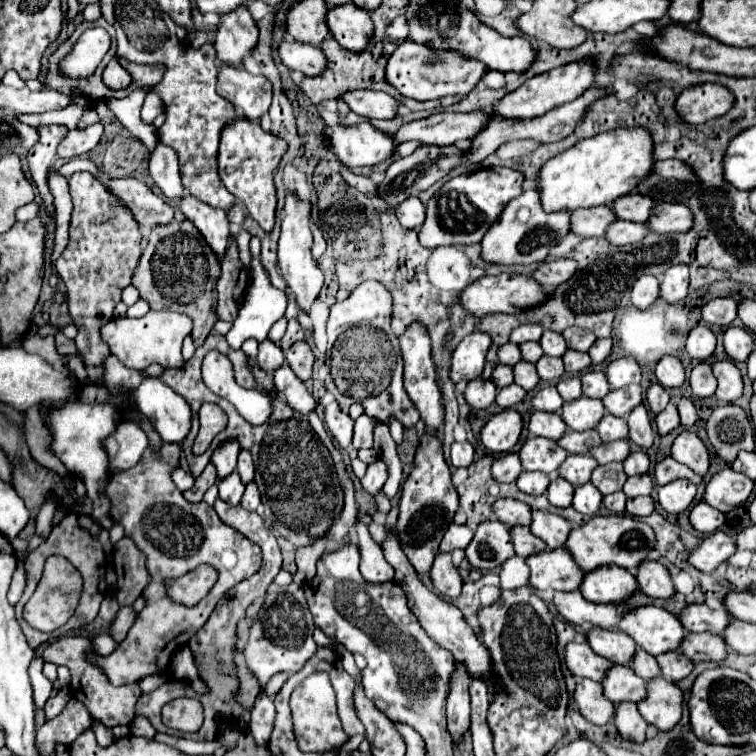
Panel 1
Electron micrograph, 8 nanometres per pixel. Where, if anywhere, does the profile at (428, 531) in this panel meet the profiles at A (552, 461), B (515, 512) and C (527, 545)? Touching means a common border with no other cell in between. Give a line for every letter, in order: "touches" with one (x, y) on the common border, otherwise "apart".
A: apart
B: apart
C: apart

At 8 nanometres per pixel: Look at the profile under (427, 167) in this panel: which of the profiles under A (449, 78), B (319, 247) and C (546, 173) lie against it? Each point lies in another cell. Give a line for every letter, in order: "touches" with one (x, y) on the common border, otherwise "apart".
A: apart
B: apart
C: apart

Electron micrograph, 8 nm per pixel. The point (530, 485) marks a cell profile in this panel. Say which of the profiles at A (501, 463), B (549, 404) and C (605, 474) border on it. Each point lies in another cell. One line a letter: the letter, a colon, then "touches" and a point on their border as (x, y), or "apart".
A: touches (517, 477)
B: apart
C: apart

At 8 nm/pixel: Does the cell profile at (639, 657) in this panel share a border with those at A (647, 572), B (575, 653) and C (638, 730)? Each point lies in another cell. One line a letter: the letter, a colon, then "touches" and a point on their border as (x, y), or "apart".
A: apart
B: apart
C: apart

